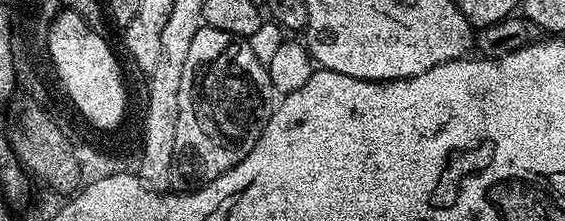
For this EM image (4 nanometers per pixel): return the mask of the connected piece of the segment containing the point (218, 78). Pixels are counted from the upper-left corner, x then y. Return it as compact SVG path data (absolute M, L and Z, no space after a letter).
M202 25L201 30L195 32L195 40L191 40L191 49L183 64L183 80L179 83L179 124L175 128L173 153L176 173L193 182L189 184L204 184L223 176L223 172L239 164L239 160L255 148L255 140L259 140L274 109L275 91L268 68L255 56L252 45L242 35Z

